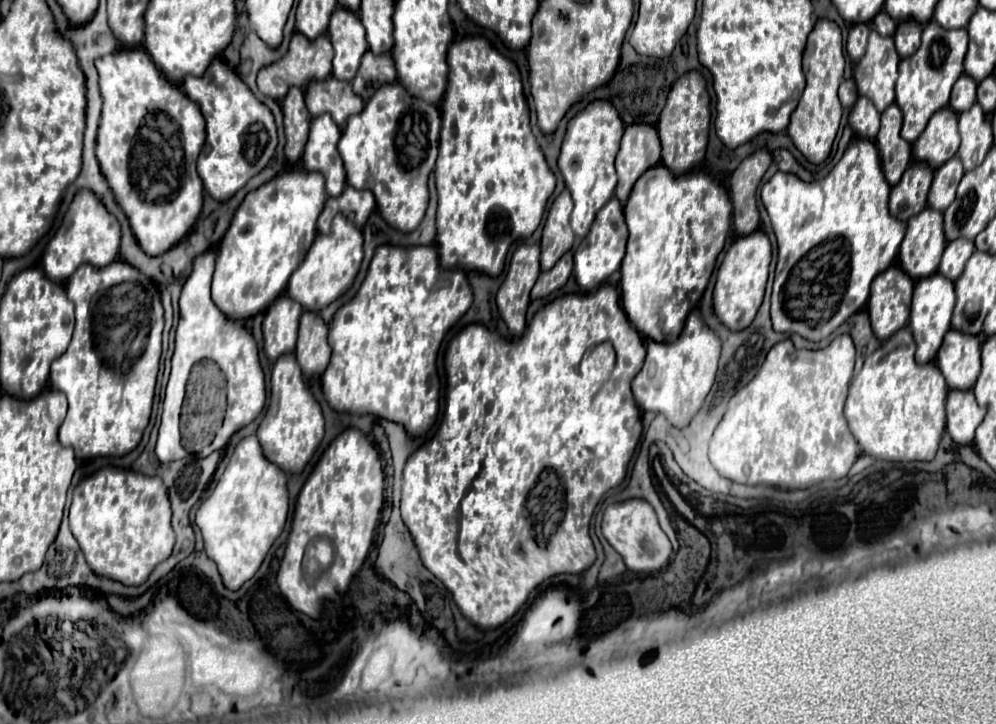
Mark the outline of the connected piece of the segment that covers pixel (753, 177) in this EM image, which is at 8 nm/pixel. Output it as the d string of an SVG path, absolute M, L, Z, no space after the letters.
M758 150L748 156L730 178L730 198L734 206L734 230L740 236L748 236L758 230L760 214L756 208L756 190L770 166L770 154Z

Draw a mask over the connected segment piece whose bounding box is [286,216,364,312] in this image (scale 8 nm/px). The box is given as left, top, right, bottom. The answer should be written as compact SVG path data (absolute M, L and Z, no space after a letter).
M336 216L332 224L330 234L318 234L312 248L308 250L304 262L300 268L290 276L286 294L292 296L304 310L320 312L328 304L332 304L336 298L348 292L348 288L354 284L354 278L360 270L364 252L362 252L362 234L354 226L350 216Z

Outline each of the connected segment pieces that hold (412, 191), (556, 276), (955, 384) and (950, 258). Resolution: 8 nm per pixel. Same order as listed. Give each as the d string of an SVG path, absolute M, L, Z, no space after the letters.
M394 82L374 92L364 110L348 118L338 142L344 160L346 180L356 190L370 190L380 216L400 232L412 232L422 222L428 206L428 176L438 158L440 112L436 106L418 100Z
M566 252L560 262L548 270L548 272L542 272L536 286L532 288L532 298L546 298L548 294L552 294L554 290L562 288L570 274L572 274L572 268L574 268L574 258L572 258L572 252Z
M950 330L938 350L936 364L944 374L948 388L970 390L980 374L980 340Z
M954 240L954 242L948 242L946 244L946 250L944 250L944 256L942 256L942 262L940 262L940 274L942 276L948 276L952 282L958 280L958 276L964 272L964 266L968 262L968 258L972 256L974 252L974 242L972 240Z

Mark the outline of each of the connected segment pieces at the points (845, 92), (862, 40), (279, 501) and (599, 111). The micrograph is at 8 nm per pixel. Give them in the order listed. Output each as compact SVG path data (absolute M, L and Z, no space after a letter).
M852 78L842 80L842 84L840 84L840 102L842 102L842 106L844 108L852 108L856 98L858 98L858 92L856 92L854 80Z
M856 24L856 26L850 28L848 42L846 42L846 50L852 56L850 60L856 62L856 64L860 62L860 56L864 56L864 52L866 52L868 34L870 34L870 28L866 24Z
M256 434L240 440L216 490L196 512L196 526L204 538L204 550L216 562L228 590L238 590L260 568L274 540L282 534L288 516L286 474L262 454Z
M596 100L588 104L574 120L570 120L566 138L560 150L558 168L566 180L566 188L572 192L574 212L572 212L572 228L578 238L584 238L598 214L598 210L614 196L614 188L618 182L614 158L620 150L620 138L624 134L624 124L610 102Z

